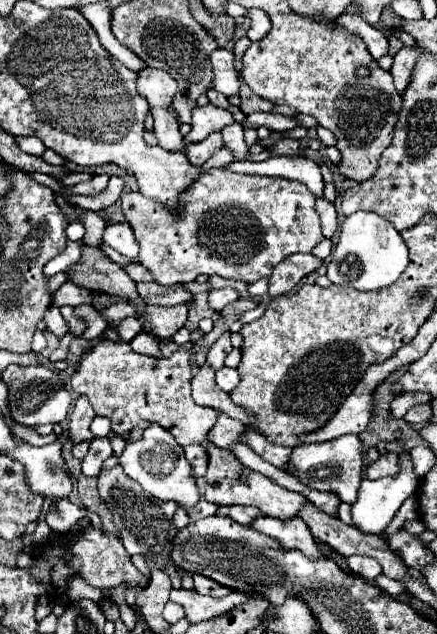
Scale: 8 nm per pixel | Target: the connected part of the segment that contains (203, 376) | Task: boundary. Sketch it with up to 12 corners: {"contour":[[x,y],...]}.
{"contour":[[201,365],[193,377],[193,401],[249,425],[255,415],[233,403],[215,383],[215,371]]}

